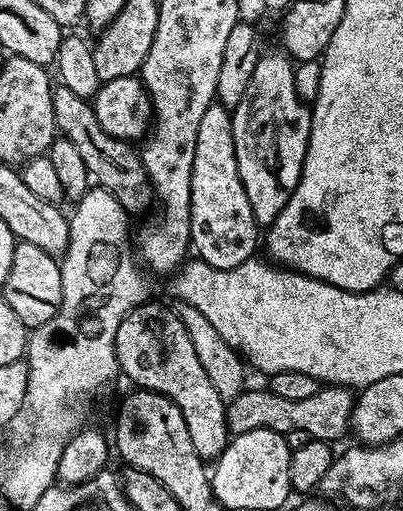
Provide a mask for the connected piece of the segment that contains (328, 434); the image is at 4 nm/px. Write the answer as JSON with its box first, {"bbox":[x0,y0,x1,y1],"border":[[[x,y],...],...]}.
{"bbox":[226,386,355,442],"border":[[[323,386],[317,394],[301,398],[301,402],[281,398],[269,390],[259,388],[244,390],[226,405],[227,426],[232,433],[268,428],[286,434],[289,430],[309,430],[312,440],[336,442],[348,435],[351,426],[351,411],[355,405],[352,389],[342,386]]]}

